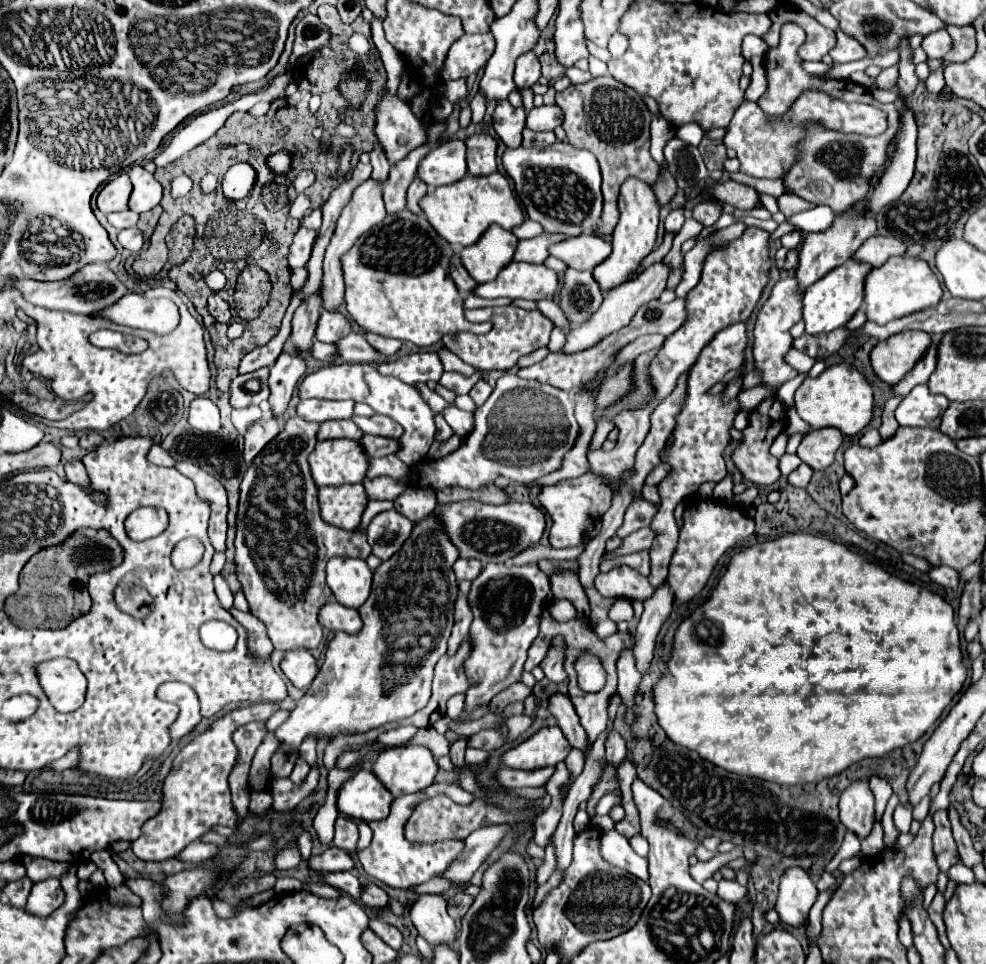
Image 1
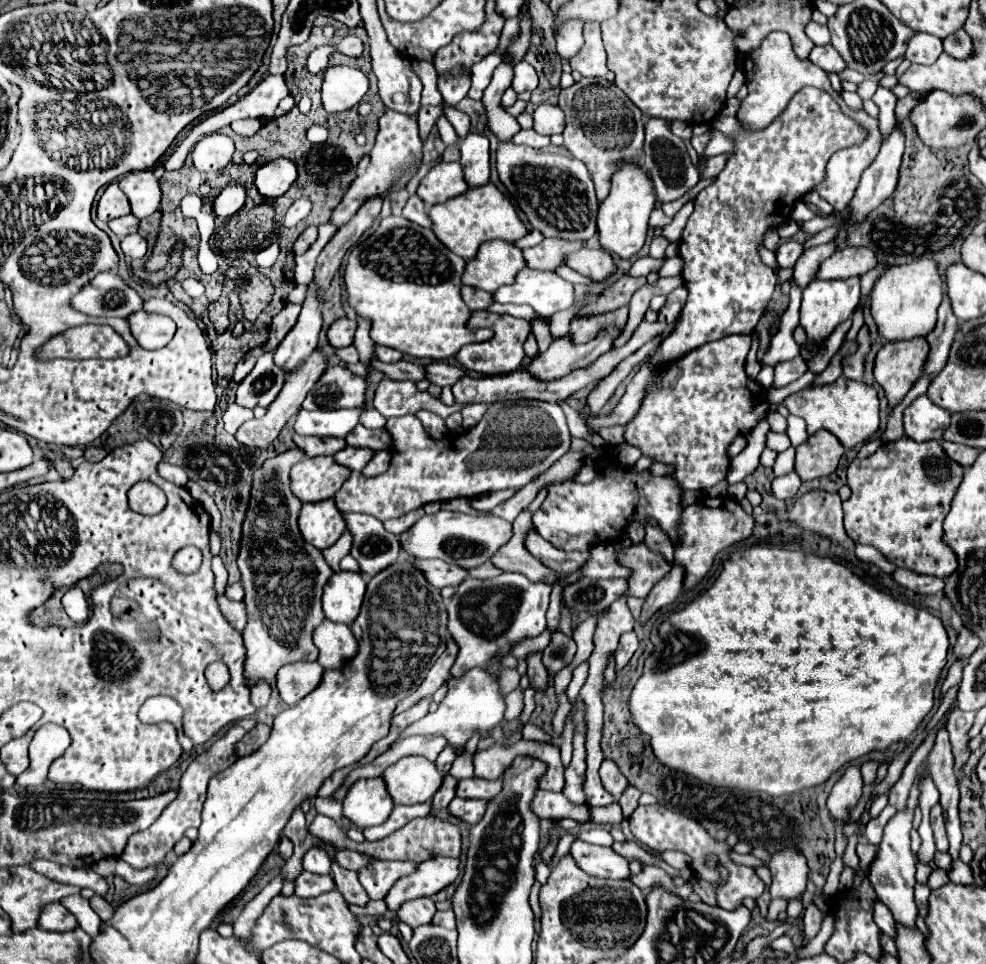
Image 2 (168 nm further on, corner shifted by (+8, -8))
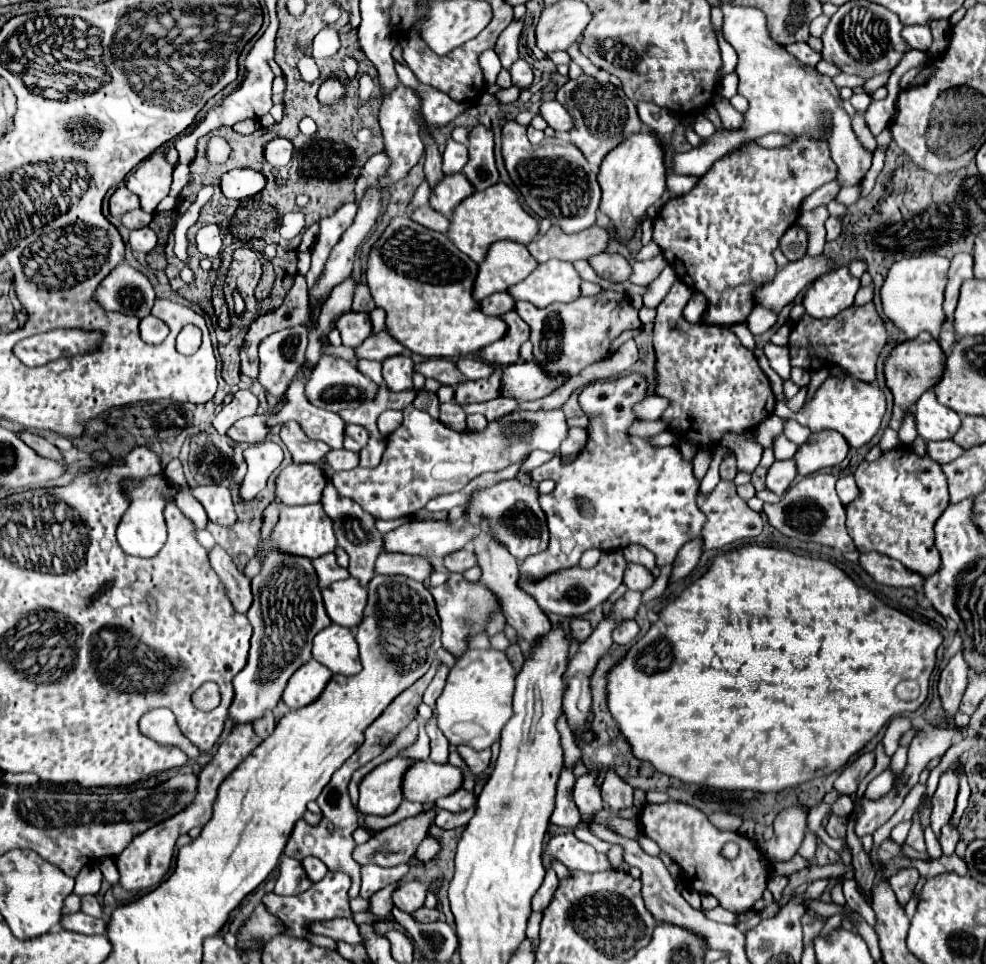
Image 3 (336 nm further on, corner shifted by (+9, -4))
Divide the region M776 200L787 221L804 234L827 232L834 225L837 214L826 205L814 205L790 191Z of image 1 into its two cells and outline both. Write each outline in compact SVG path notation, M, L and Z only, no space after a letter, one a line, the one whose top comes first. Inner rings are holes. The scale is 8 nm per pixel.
M784 193L780 195L780 197L776 198L778 207L780 211L784 214L787 218L791 218L794 214L799 214L802 211L809 210L813 208L815 205L811 202L804 200L804 198L800 198L795 194L791 193Z
M815 205L809 210L792 215L787 221L797 226L804 234L822 233L833 227L836 216L830 207Z

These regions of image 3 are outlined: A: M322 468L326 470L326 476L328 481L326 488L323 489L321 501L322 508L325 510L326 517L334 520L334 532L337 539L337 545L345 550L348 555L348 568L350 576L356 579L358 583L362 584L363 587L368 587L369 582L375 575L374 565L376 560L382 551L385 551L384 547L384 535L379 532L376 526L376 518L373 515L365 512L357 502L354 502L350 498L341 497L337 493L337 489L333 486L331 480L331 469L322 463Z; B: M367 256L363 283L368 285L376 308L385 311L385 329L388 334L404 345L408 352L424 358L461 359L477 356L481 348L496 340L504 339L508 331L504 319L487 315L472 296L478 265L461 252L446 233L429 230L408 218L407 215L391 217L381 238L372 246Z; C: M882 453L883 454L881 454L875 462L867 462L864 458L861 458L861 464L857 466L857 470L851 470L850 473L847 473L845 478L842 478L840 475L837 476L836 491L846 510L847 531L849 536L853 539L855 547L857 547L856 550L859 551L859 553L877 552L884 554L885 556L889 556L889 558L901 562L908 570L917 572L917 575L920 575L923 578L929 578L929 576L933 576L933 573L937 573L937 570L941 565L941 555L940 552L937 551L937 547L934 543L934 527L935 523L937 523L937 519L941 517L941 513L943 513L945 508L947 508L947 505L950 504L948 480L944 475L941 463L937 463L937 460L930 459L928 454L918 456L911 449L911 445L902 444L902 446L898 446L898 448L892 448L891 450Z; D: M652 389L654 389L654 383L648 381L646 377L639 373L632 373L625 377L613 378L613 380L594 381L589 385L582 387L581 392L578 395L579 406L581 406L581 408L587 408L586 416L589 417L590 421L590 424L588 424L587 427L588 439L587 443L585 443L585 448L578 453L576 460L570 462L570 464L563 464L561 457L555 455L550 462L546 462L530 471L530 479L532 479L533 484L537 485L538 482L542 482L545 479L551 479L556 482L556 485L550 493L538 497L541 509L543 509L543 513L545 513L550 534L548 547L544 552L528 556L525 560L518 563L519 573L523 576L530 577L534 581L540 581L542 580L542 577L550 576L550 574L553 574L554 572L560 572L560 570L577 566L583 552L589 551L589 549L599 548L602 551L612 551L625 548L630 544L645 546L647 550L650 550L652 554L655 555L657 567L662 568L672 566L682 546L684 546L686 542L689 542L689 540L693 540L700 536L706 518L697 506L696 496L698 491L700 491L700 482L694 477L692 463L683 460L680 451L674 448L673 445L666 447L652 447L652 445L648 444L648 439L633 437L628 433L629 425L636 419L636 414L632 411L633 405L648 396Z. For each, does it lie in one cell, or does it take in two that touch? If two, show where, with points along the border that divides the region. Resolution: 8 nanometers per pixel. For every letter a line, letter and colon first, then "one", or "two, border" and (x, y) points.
A: one
B: one
C: two, border (850, 472), (858, 491), (856, 497), (844, 505)
D: one

